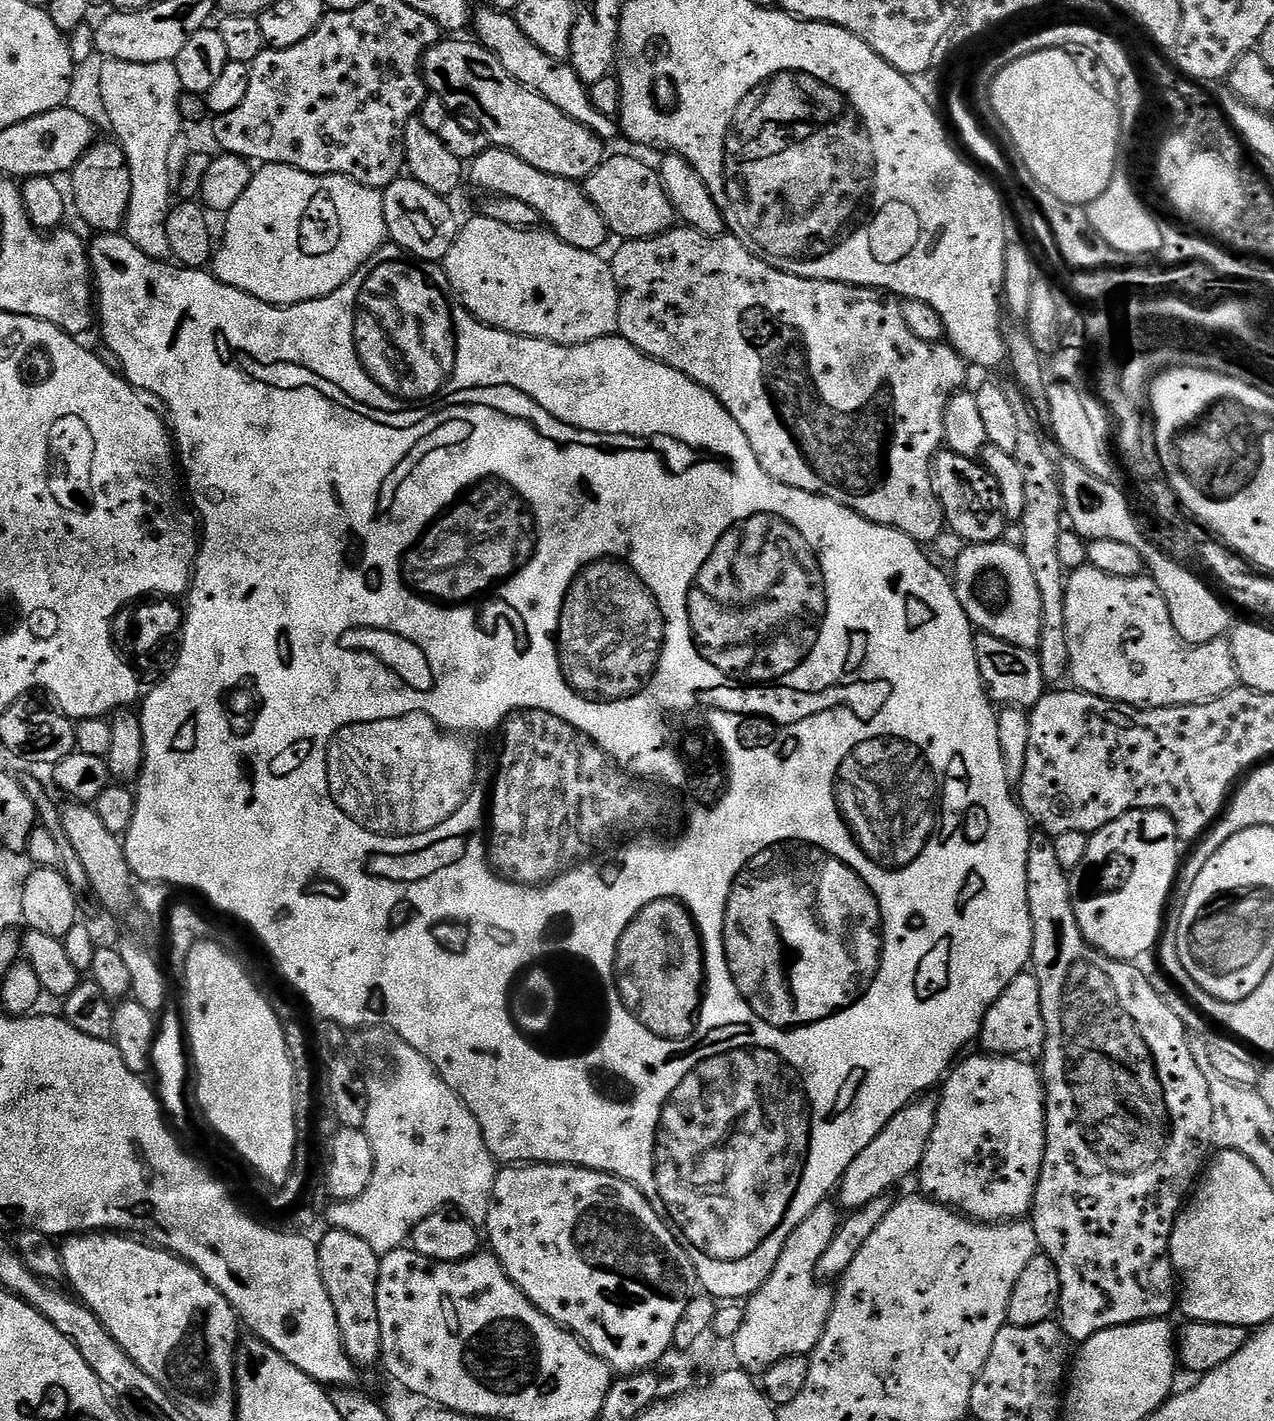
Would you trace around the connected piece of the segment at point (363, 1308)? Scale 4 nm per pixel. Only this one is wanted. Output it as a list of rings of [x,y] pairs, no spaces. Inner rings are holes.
[[[337,1228],[328,1230],[316,1244],[318,1254],[318,1270],[322,1274],[322,1282],[326,1286],[326,1294],[330,1294],[330,1302],[334,1306],[334,1314],[338,1318],[338,1330],[342,1338],[342,1346],[357,1369],[372,1368],[381,1363],[380,1347],[382,1346],[382,1330],[378,1326],[378,1274],[380,1273],[380,1257],[362,1242],[362,1238],[354,1238],[354,1234],[343,1232]]]

